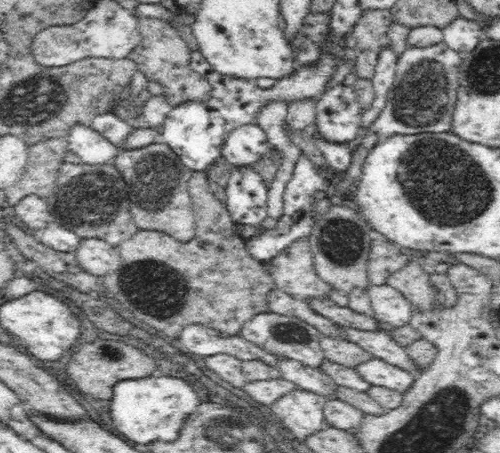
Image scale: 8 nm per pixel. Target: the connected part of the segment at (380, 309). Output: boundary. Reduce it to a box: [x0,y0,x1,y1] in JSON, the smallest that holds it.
[367,284,415,327]

